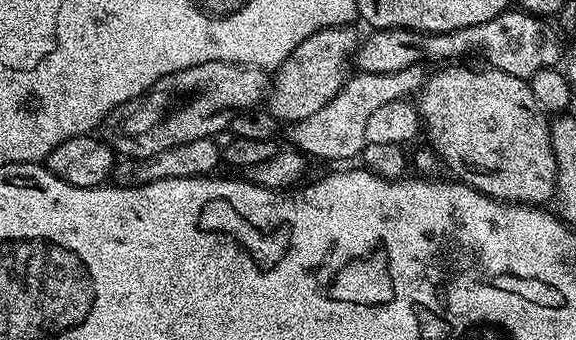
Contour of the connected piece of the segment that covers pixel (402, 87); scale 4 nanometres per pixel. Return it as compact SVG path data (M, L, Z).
M423 66L407 67L398 73L356 73L318 113L297 123L287 124L288 139L293 148L304 152L305 156L316 159L352 159L361 154L368 145L366 121L373 112L390 102L407 100L410 93L419 92L426 78Z

